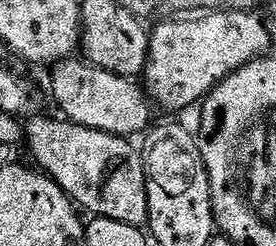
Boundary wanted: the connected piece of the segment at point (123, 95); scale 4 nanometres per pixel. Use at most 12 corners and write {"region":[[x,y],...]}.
{"region":[[84,59],[50,69],[63,120],[135,138],[153,102]]}

